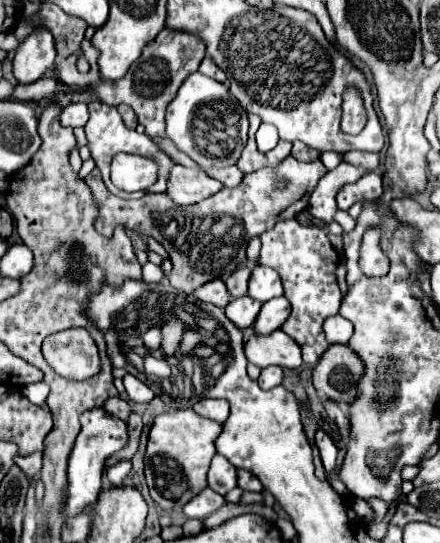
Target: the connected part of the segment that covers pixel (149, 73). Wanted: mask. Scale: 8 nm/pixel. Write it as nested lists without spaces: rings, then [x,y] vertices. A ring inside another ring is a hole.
[[[163,28],[159,32],[159,36],[149,42],[149,46],[145,46],[141,58],[129,68],[129,72],[115,82],[107,82],[99,78],[99,68],[97,68],[97,50],[91,46],[89,40],[81,42],[81,52],[83,58],[89,62],[89,72],[81,74],[77,70],[77,54],[69,56],[69,58],[59,58],[53,70],[53,76],[57,80],[63,80],[67,84],[79,84],[79,86],[91,86],[91,92],[95,92],[99,96],[101,102],[109,104],[109,106],[117,106],[117,104],[129,104],[137,118],[139,124],[145,124],[147,134],[149,136],[165,136],[165,110],[169,100],[173,100],[173,96],[177,94],[179,86],[183,84],[183,80],[197,72],[203,56],[205,56],[205,44],[197,38],[191,36],[187,32],[173,32],[169,28]]]

